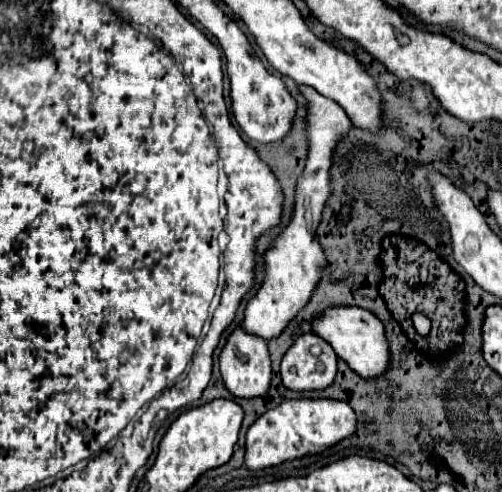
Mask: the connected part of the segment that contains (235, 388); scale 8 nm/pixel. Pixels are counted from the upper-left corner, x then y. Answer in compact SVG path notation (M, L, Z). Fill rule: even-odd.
M237 326L229 334L227 344L219 354L219 368L227 390L235 398L255 398L267 394L271 380L271 360L267 352L267 342L263 338L257 338L255 334L249 334L247 330L243 330L243 326Z

